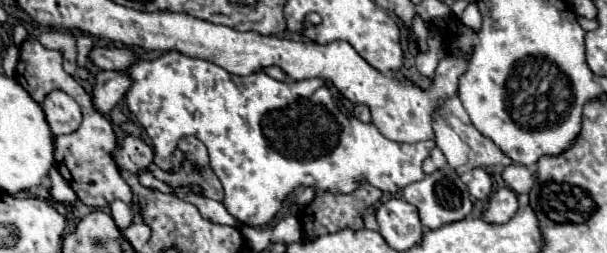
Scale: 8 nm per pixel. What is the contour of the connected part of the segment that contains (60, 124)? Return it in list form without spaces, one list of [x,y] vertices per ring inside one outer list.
[[[62,91],[50,93],[46,97],[46,101],[42,103],[42,111],[46,115],[46,121],[48,121],[50,131],[52,131],[54,137],[76,131],[80,121],[82,121],[78,103]]]

